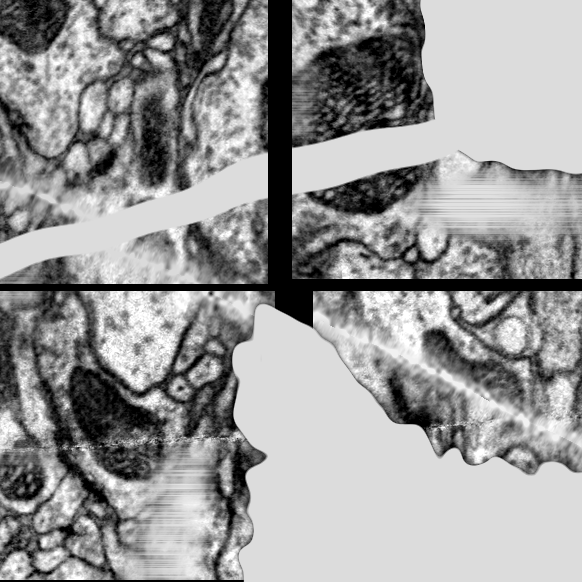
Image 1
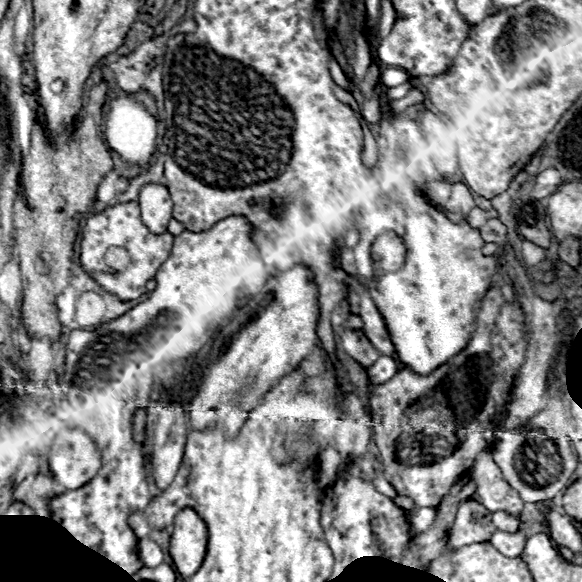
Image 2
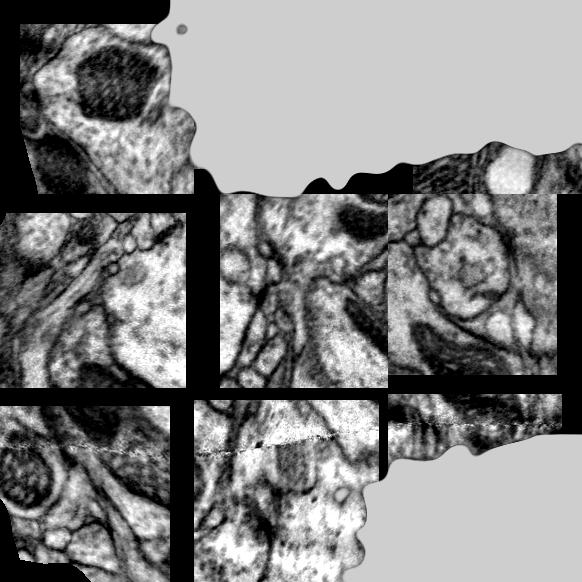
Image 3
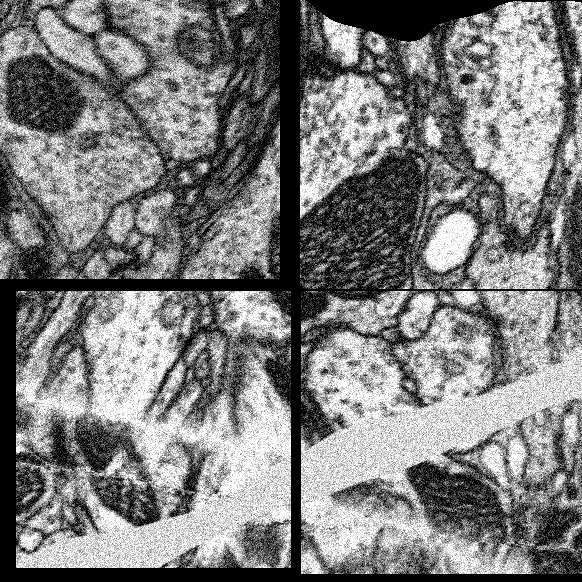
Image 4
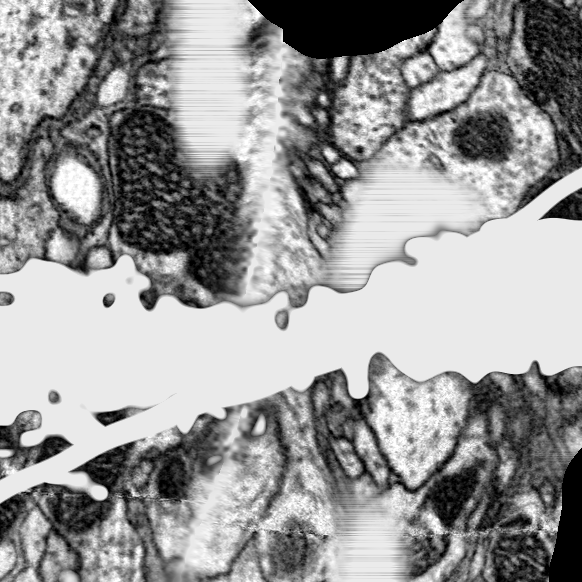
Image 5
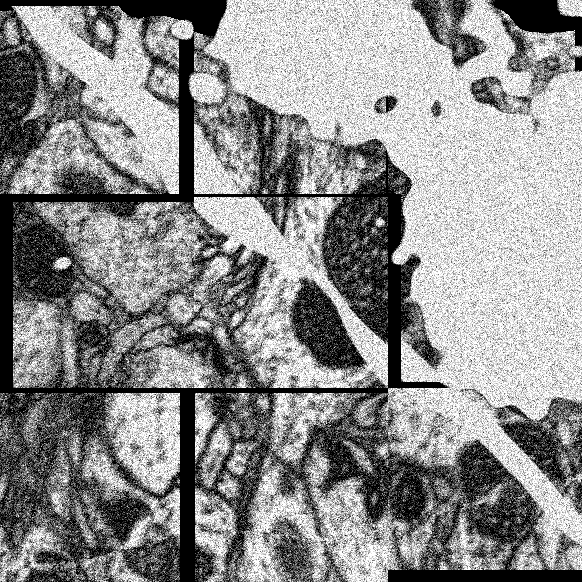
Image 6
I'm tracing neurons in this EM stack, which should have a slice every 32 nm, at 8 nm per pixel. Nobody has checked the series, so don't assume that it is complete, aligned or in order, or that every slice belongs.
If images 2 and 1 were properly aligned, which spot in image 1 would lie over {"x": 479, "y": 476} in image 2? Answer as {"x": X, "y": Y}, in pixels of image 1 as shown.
{"x": 79, "y": 491}

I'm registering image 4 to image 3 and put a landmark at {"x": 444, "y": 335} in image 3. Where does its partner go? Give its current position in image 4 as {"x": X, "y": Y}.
{"x": 436, "y": 465}

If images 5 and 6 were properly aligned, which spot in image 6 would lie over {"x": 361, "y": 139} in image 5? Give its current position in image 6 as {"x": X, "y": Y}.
{"x": 243, "y": 183}

